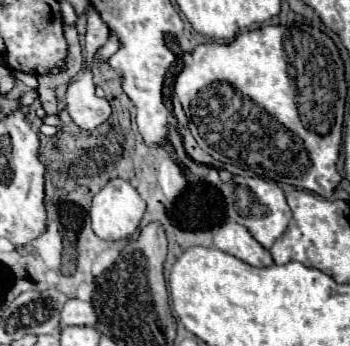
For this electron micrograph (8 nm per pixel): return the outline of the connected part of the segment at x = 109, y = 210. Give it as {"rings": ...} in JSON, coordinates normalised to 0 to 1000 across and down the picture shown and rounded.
{"rings":[[[329,512],[311,523],[271,569],[254,604],[266,668],[289,691],[334,697],[380,679],[414,616],[414,581],[397,569],[391,546]]]}

